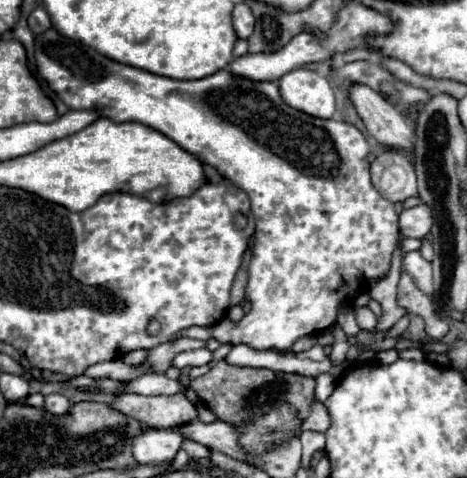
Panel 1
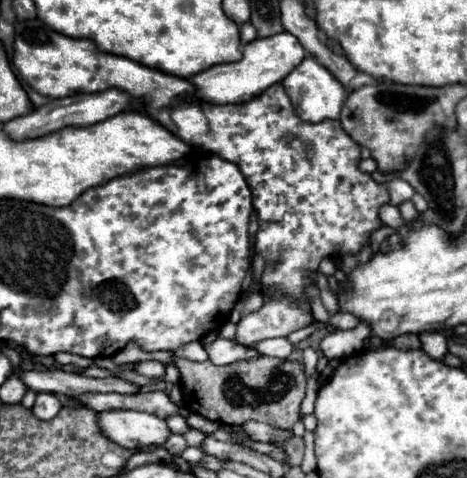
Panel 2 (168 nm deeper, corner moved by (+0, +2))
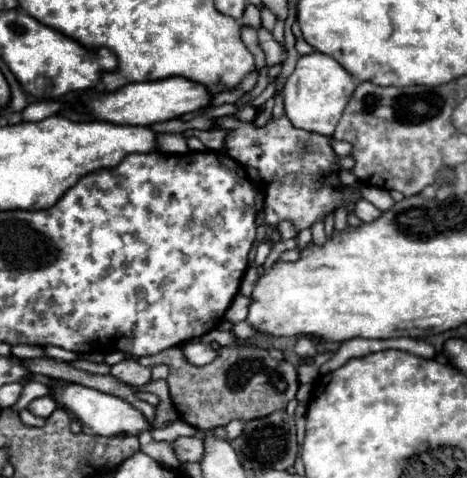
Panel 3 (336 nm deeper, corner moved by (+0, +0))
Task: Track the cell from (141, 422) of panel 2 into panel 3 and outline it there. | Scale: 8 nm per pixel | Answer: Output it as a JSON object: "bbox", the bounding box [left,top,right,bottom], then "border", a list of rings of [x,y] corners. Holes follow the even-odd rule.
{"bbox":[54,383,152,437],"border":[[[70,383],[64,387],[54,387],[54,399],[66,407],[70,413],[76,415],[76,419],[82,425],[82,433],[90,433],[90,435],[106,435],[106,437],[116,437],[116,435],[134,435],[138,437],[144,431],[152,431],[150,421],[146,421],[146,417],[142,417],[142,413],[138,413],[138,409],[134,409],[132,405],[126,405],[126,401],[122,401],[120,397],[110,397],[108,393],[100,393],[96,389],[78,385],[78,383]]]}

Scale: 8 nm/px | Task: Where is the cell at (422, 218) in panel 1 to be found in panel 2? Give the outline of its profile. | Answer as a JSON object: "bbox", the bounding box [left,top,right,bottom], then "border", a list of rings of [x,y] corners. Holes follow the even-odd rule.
{"bbox":[378,205,404,229],"border":[[[382,205],[382,207],[378,209],[378,217],[380,217],[380,221],[382,221],[384,225],[388,225],[388,227],[392,227],[392,229],[398,229],[398,227],[404,225],[404,219],[402,219],[398,207],[394,207],[394,205]]]}

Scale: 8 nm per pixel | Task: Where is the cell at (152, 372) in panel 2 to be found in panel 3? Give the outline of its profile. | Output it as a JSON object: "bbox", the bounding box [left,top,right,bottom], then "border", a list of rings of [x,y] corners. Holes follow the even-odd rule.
{"bbox":[110,359,152,385],"border":[[[126,359],[112,365],[110,375],[128,385],[144,385],[150,381],[150,371],[152,371],[150,367],[140,365],[136,359]]]}

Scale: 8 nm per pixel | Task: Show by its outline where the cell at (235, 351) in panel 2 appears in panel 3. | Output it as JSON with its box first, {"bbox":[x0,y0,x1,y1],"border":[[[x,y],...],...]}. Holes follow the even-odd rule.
{"bbox":[182,341,218,365],"border":[[[190,341],[182,347],[184,357],[192,363],[192,365],[208,365],[210,361],[214,361],[218,357],[218,351],[212,349],[210,343],[202,343],[202,341]]]}

